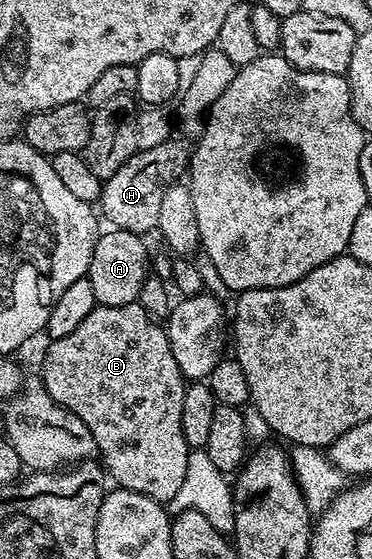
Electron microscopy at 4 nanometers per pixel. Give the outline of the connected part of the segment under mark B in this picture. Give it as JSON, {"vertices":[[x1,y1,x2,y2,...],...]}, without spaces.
{"vertices":[[138,302,118,307,98,305,93,308,91,313,87,313,85,320,72,333,67,333,67,337,52,340,48,345,50,347,45,351,45,360,42,361,41,372,39,372,41,385,47,389,47,393,60,407,65,407,71,413,75,413,75,417,79,417,79,421,83,421,83,425,87,425,87,429,91,429,91,437,97,446,96,454,99,456,108,478,110,475,118,488,133,490,135,493,145,494,149,498,156,499,161,504,168,504,169,500,175,497,175,493,182,488,183,477,186,476,188,455,191,450,183,437,183,393,187,386,187,380,185,374,179,369,179,365,175,365,175,353,171,353,168,330,158,320,151,318,147,309,143,309]]}

